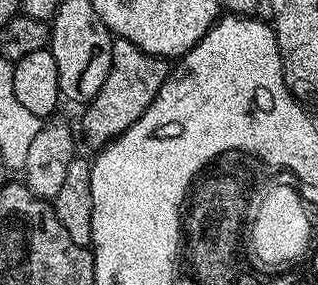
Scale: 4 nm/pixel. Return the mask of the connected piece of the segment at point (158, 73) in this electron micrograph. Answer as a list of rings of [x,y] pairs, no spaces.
[[[114,38],[111,49],[111,73],[107,73],[107,81],[103,81],[103,89],[99,89],[99,93],[95,93],[95,97],[84,104],[82,111],[85,112],[81,115],[81,131],[79,127],[80,138],[82,135],[93,149],[106,147],[113,139],[118,139],[124,131],[131,129],[131,125],[135,125],[135,121],[139,121],[139,117],[143,117],[143,113],[147,113],[159,89],[163,89],[163,81],[167,81],[170,70],[170,64],[166,60],[139,49],[139,45],[131,45],[131,41]]]

